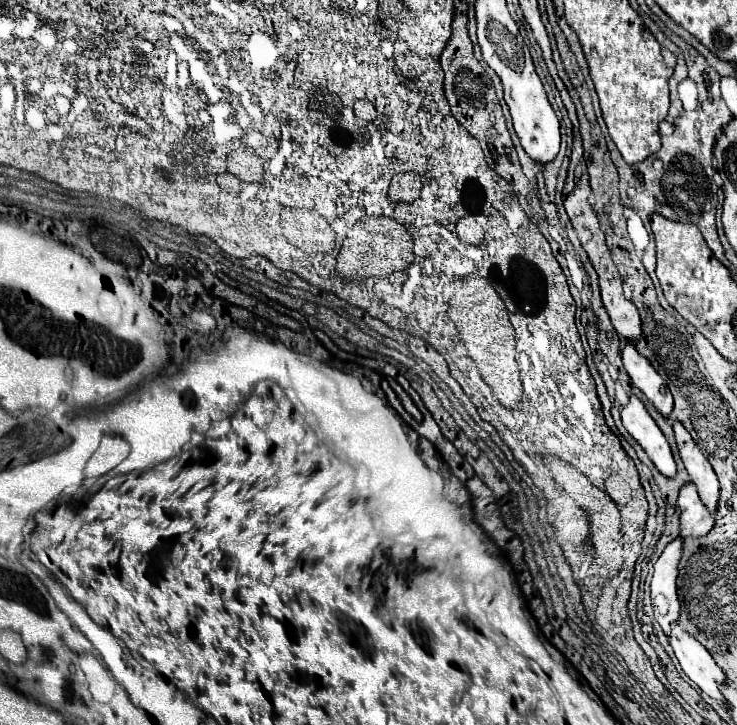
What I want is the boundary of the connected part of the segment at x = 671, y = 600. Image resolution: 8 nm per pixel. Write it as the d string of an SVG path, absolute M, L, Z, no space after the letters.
M681 539L671 541L655 563L655 573L651 579L651 597L655 619L663 633L669 635L671 625L679 619L679 597L677 597L677 565L681 559Z

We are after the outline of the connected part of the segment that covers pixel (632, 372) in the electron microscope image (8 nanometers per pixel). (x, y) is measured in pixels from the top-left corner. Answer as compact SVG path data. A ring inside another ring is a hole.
M627 343L623 347L623 365L631 377L631 383L643 391L643 395L653 403L653 407L663 415L669 417L673 411L673 397L663 381L663 377L635 351L635 345Z

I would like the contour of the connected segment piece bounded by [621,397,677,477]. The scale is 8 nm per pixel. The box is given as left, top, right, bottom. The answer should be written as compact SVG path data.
M631 397L629 403L621 409L621 419L627 433L645 449L659 473L665 477L675 477L677 467L671 455L671 447L653 417L647 413L645 405L637 397Z

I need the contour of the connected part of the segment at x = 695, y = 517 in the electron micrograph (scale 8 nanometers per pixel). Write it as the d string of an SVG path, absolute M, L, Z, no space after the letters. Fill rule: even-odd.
M689 483L679 491L679 509L681 509L681 531L679 537L705 537L715 523L715 515L703 507L695 485Z

